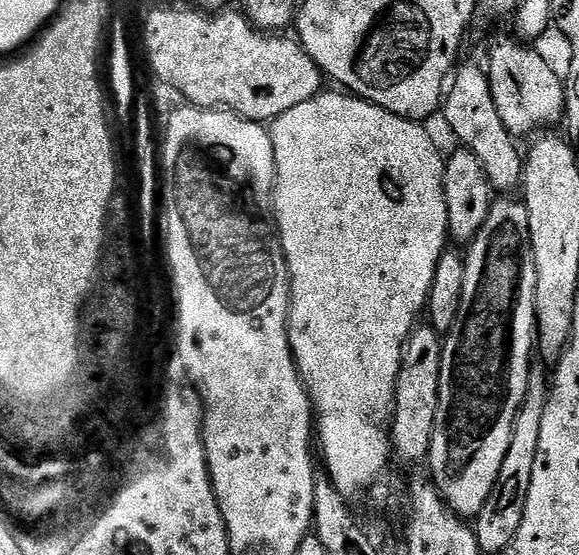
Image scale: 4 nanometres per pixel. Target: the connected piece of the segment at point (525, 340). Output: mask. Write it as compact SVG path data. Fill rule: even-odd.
M498 197L491 202L484 225L480 225L480 233L468 244L465 252L466 268L464 269L464 289L460 293L460 309L456 313L456 321L450 331L445 332L442 345L442 360L440 361L440 389L436 405L436 421L432 429L432 445L428 456L430 475L434 487L440 493L442 500L456 514L463 517L477 517L484 501L488 501L488 493L492 493L492 485L496 485L496 473L500 473L500 465L504 463L504 453L508 453L508 445L512 441L512 425L516 413L526 399L526 386L530 381L532 360L530 353L536 345L536 324L534 321L534 293L536 287L536 267L532 257L532 241L528 229L528 209L525 202L518 197Z

